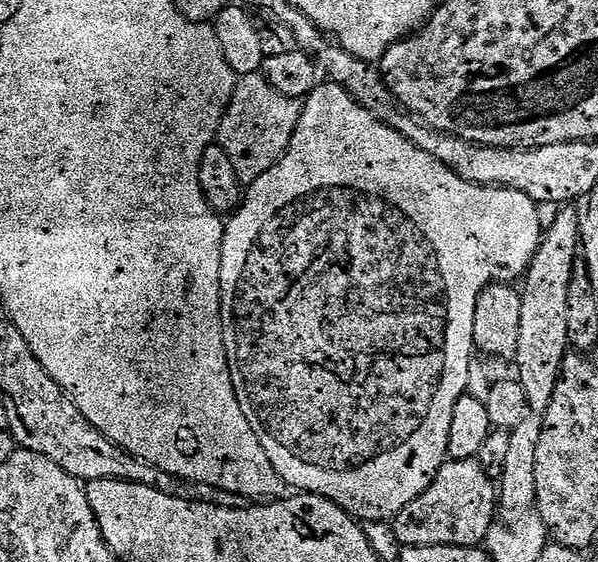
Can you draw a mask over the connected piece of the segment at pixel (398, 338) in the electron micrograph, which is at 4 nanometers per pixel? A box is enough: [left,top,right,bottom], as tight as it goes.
[227,81,545,521]

